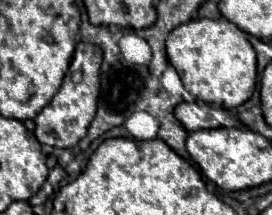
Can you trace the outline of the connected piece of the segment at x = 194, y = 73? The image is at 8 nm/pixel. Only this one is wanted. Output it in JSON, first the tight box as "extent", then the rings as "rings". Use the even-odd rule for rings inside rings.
{"extent":[166,18,256,108],"rings":[[[226,18],[190,20],[170,32],[166,54],[184,82],[184,88],[206,104],[234,108],[244,104],[256,88],[256,52],[246,32]]]}

